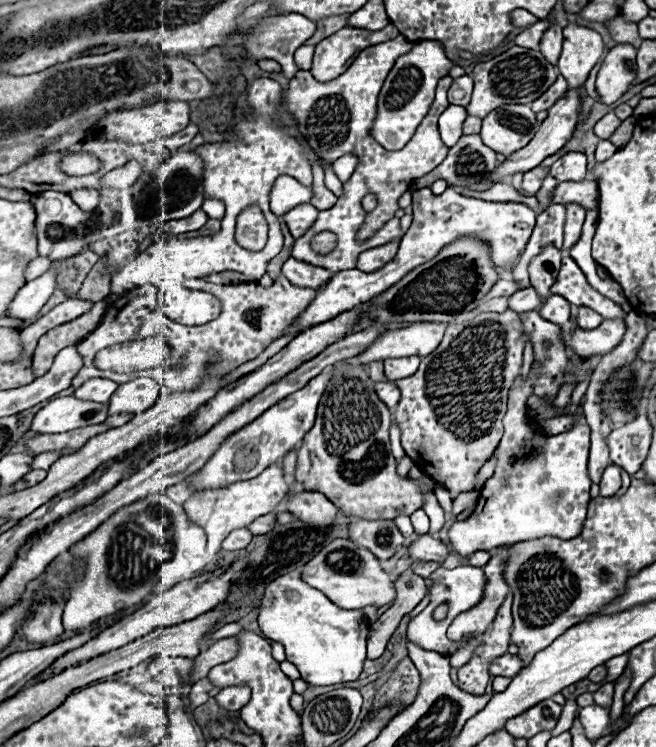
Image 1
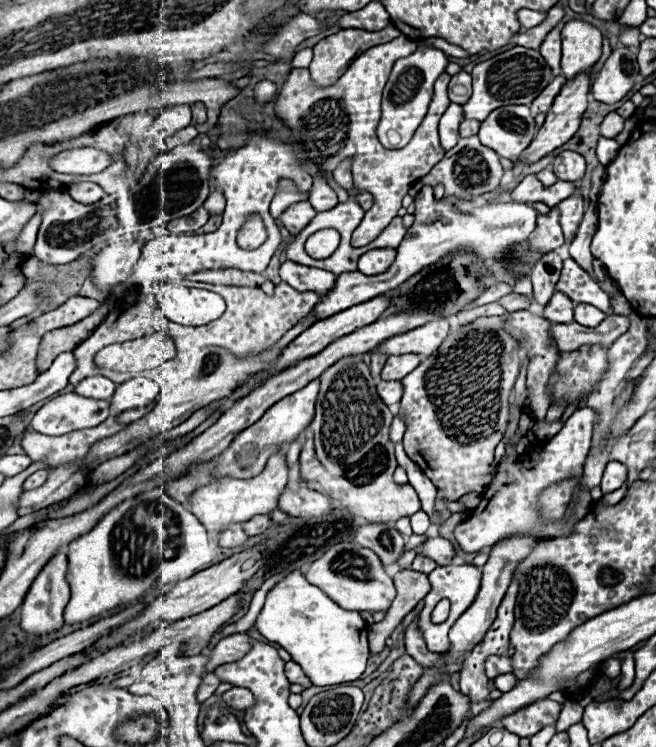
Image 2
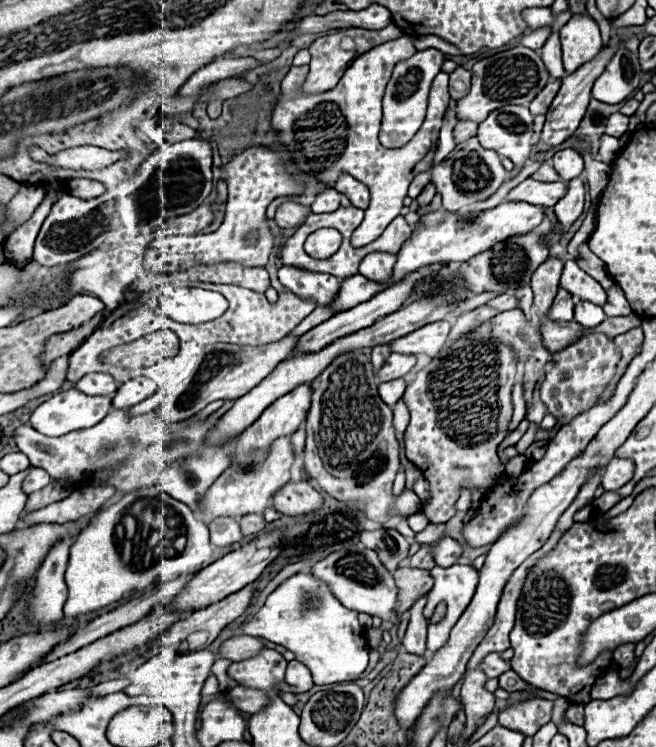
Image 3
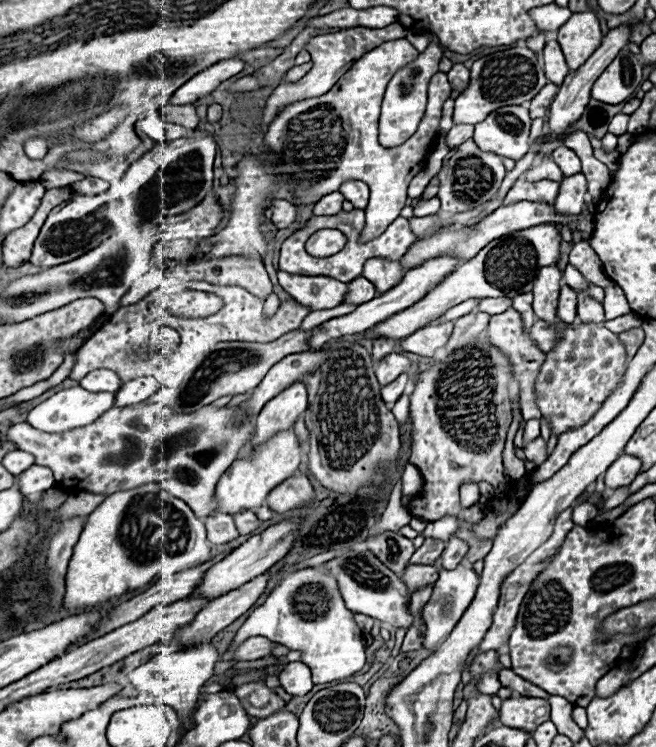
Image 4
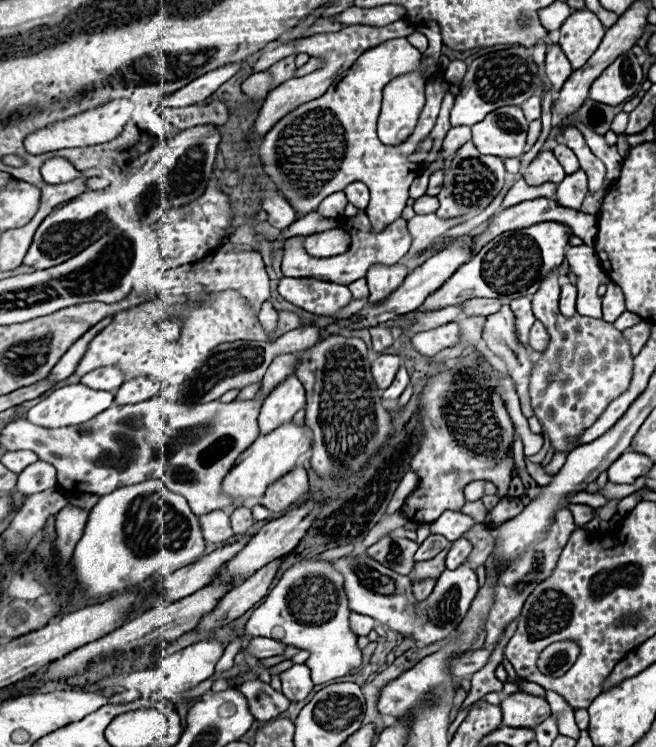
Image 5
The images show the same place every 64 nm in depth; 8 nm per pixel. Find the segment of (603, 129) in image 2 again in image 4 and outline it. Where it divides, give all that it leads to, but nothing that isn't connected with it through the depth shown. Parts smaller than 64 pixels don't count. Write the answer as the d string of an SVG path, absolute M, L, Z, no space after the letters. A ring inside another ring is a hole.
M616 114L610 122L610 132L616 136L622 136L626 132L626 124L628 124L628 116L626 114Z

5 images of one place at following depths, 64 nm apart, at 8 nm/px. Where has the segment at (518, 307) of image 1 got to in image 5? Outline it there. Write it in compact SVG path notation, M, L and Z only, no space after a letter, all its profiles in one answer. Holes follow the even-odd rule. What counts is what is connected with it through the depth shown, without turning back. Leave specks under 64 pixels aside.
M470 298L466 302L462 302L462 314L472 318L472 316L490 316L494 312L498 312L502 306L500 300L494 298Z

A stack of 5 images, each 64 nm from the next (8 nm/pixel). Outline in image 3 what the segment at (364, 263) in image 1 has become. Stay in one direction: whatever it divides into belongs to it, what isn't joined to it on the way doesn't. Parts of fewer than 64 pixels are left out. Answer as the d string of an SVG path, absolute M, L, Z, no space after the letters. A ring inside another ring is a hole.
M380 252L368 254L360 264L360 274L374 282L384 284L392 276L394 264L396 264L396 256L392 256L392 254L380 254Z

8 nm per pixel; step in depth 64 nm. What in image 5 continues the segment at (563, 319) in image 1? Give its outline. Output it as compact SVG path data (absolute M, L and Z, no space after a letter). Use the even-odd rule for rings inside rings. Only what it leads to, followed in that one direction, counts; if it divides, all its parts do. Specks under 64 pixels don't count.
M562 284L560 312L566 314L566 316L574 316L576 314L576 286L574 284Z

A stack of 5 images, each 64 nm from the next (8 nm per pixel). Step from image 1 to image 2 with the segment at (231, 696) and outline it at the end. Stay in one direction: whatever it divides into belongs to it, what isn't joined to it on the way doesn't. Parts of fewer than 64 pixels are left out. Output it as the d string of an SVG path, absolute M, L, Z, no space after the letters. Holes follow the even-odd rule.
M232 688L228 692L222 694L222 700L226 702L226 706L234 708L234 710L246 710L246 708L252 708L254 706L254 694L246 688Z

